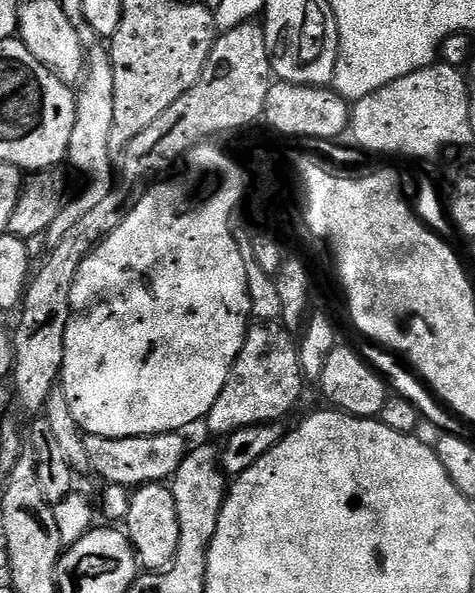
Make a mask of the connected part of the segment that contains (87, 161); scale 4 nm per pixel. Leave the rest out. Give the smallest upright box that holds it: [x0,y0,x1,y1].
[46,46,116,244]

